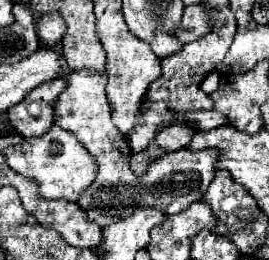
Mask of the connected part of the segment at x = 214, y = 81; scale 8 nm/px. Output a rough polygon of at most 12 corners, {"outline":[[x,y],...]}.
{"outline":[[212,72],[204,78],[204,92],[216,92],[220,88],[220,74]]}

